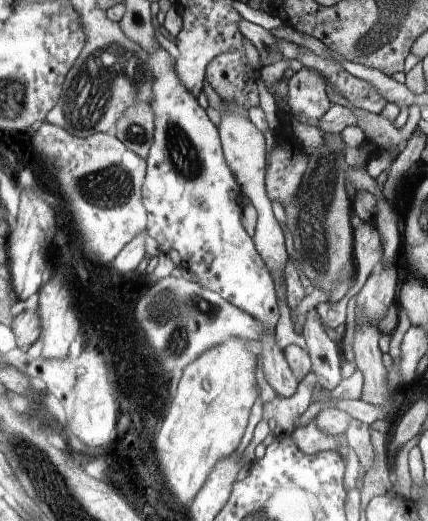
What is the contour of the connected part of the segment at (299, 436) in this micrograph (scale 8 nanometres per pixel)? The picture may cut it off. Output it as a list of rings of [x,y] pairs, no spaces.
[[[316,417],[304,426],[294,429],[294,433],[290,437],[298,449],[302,449],[304,453],[312,455],[322,450],[330,450],[337,452],[343,445],[343,439],[340,434],[324,435],[322,431],[318,431],[316,427]]]

